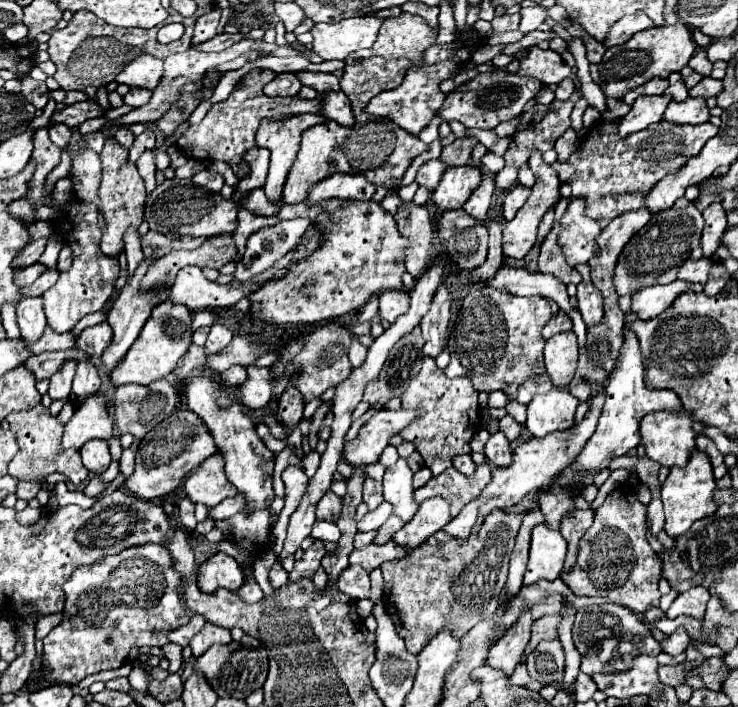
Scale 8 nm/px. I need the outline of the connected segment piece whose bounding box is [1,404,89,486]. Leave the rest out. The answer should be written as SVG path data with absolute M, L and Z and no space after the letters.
M35 406L31 410L25 412L15 412L9 414L3 422L3 428L11 428L17 434L17 444L19 444L19 452L15 454L15 458L9 462L9 474L17 480L37 480L37 478L45 478L53 472L65 474L75 486L83 484L87 480L89 470L83 466L81 456L77 450L63 450L61 448L61 434L63 434L63 426L57 422L57 418L53 418L49 414L49 408L45 406Z

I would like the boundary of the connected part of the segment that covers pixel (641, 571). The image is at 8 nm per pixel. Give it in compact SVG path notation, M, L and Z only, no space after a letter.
M625 488L609 492L603 506L595 510L593 526L579 540L575 566L569 572L563 572L561 580L577 596L607 596L611 602L627 606L635 614L659 606L661 592L657 582L661 578L661 566L659 556L647 542L645 512L647 506L637 500L635 490L631 490L631 494Z

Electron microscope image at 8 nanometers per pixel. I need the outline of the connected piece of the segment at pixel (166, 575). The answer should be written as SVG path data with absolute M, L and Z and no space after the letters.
M133 546L117 556L107 556L91 566L81 566L75 570L71 580L63 584L63 590L67 594L63 622L43 638L41 674L49 684L75 686L89 674L121 668L127 662L133 646L161 648L169 644L167 634L187 624L191 618L191 612L187 612L187 604L183 602L181 574L173 568L171 552L165 546Z

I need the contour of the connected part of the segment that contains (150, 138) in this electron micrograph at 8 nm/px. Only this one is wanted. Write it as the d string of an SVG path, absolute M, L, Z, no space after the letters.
M145 128L145 132L135 138L135 142L133 142L131 150L129 150L129 160L131 160L131 162L137 162L137 158L139 158L145 150L153 150L153 148L155 148L155 134L153 134L153 130Z

